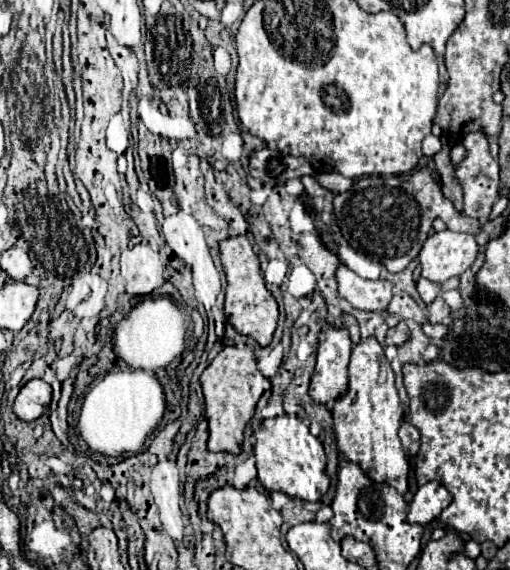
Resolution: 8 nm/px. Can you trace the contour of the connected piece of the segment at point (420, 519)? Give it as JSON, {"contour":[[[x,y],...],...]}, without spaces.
{"contour":[[[429,482],[429,484],[421,486],[417,490],[417,494],[413,496],[407,520],[411,524],[429,524],[451,502],[453,502],[453,496],[449,496],[449,490],[441,482]]]}

